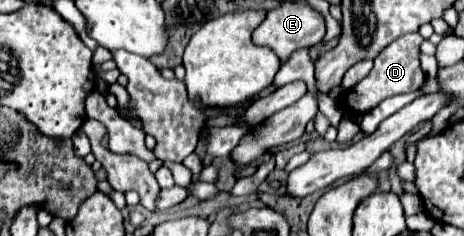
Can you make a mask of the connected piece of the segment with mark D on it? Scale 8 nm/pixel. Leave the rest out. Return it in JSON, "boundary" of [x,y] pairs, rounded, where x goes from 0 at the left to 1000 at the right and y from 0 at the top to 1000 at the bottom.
{"boundary":[[[881,140],[881,148],[869,148],[869,157],[851,165],[843,191],[834,191],[813,233],[800,309],[782,343],[774,343],[761,377],[744,386],[726,419],[731,453],[739,453],[744,470],[756,470],[765,487],[787,487],[808,445],[817,445],[817,428],[825,428],[834,411],[899,386],[916,352],[916,309],[907,301],[907,275],[903,275],[903,191],[907,191],[907,174],[912,174],[912,157],[903,140]]]}

